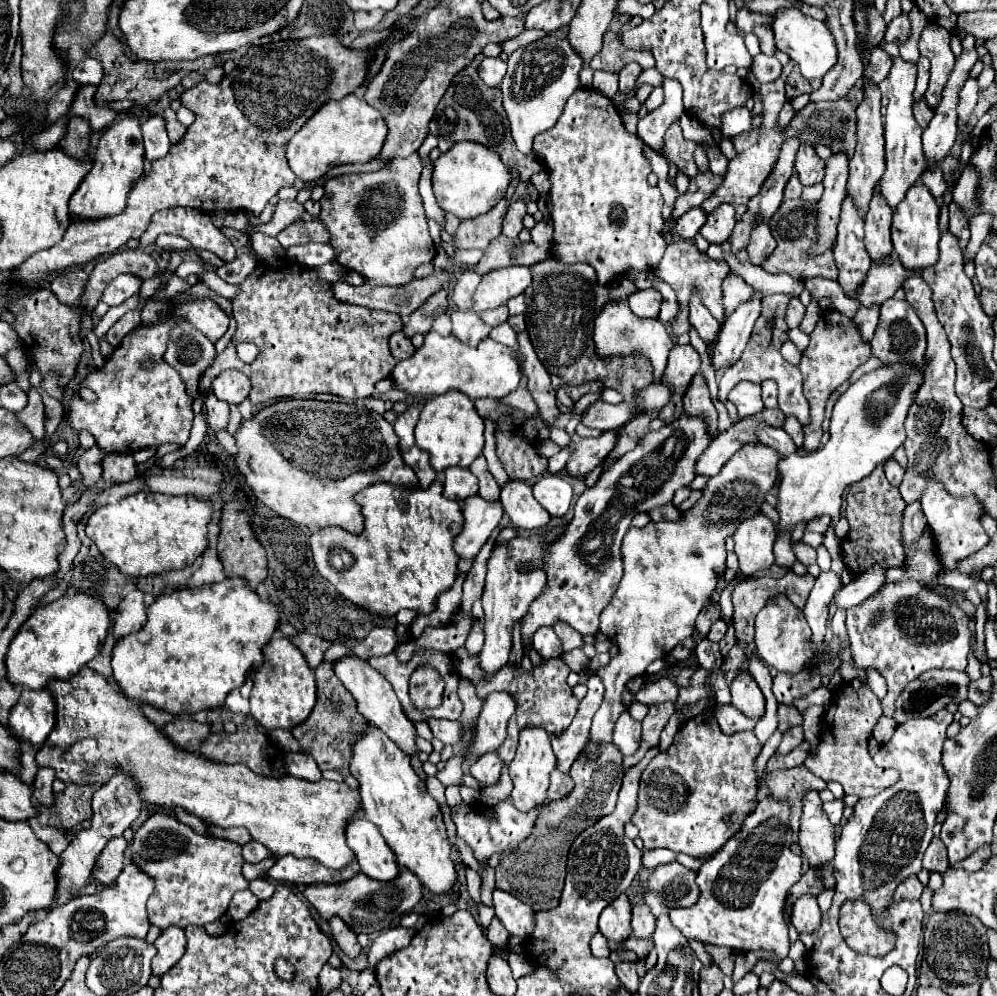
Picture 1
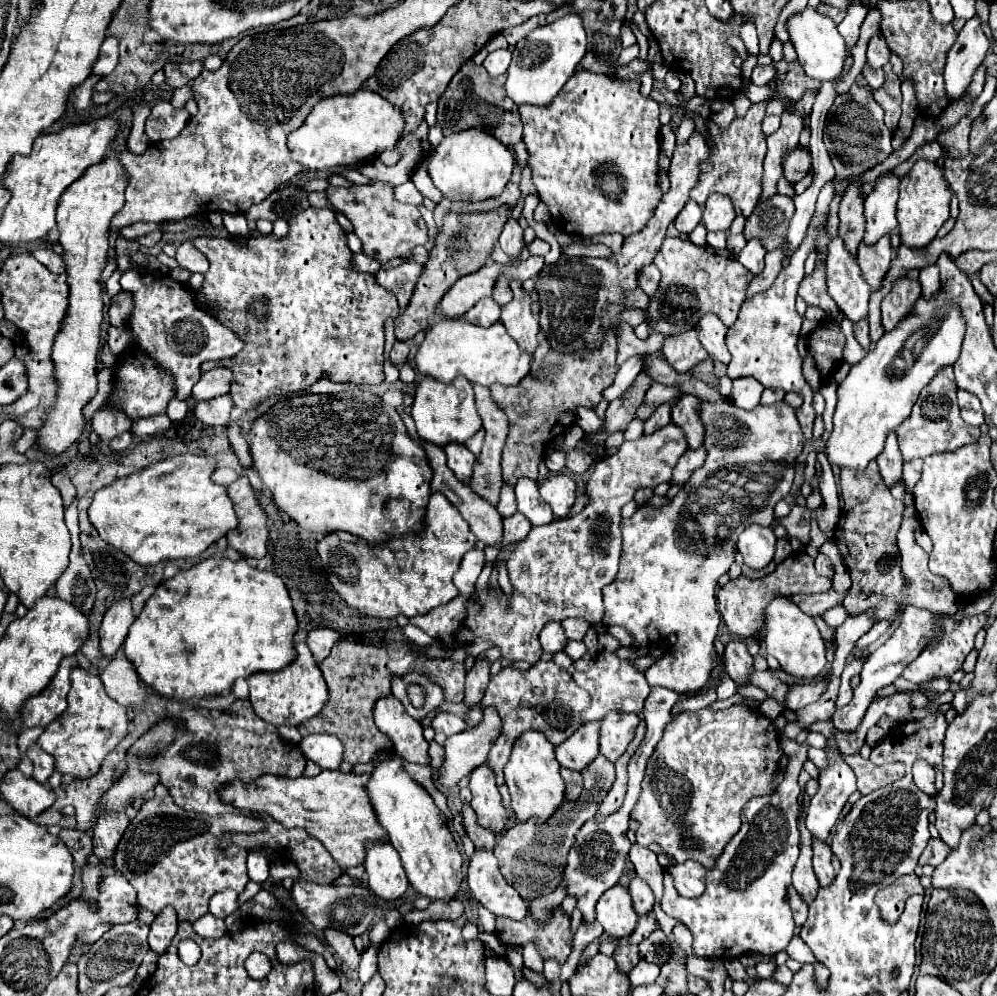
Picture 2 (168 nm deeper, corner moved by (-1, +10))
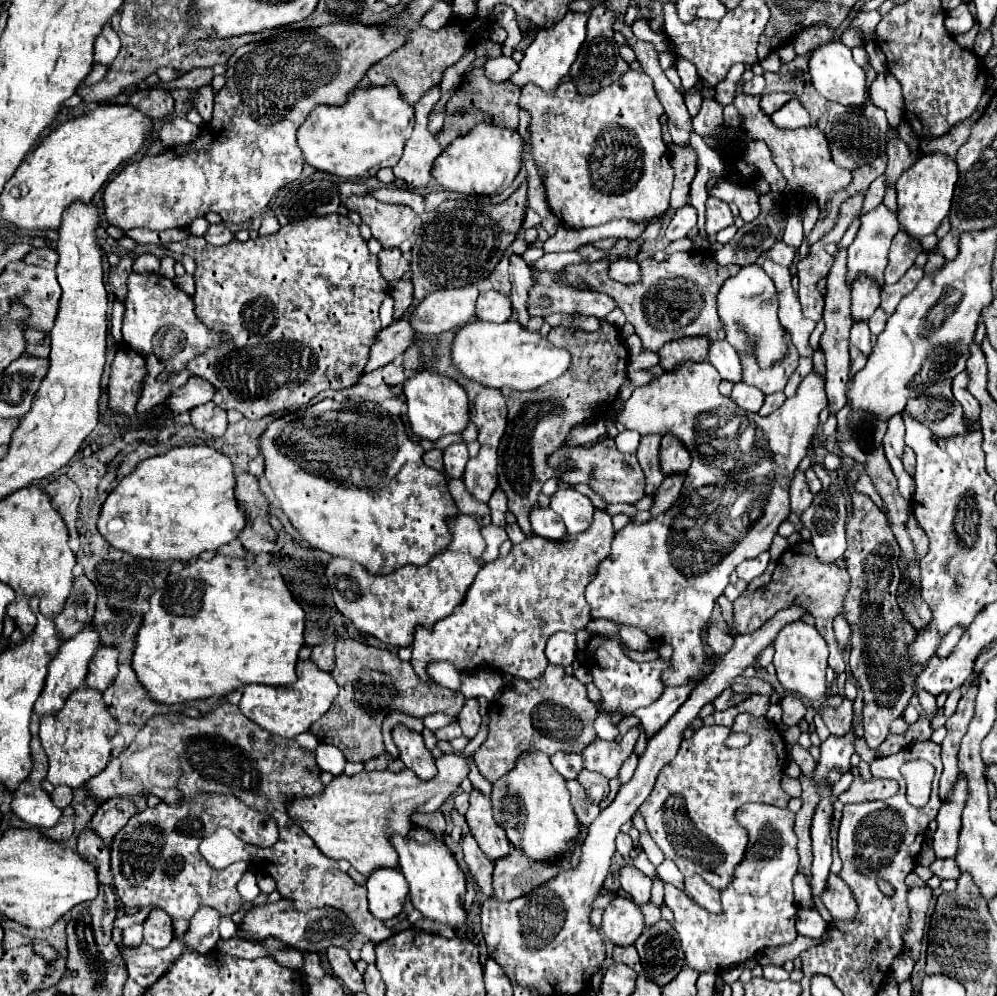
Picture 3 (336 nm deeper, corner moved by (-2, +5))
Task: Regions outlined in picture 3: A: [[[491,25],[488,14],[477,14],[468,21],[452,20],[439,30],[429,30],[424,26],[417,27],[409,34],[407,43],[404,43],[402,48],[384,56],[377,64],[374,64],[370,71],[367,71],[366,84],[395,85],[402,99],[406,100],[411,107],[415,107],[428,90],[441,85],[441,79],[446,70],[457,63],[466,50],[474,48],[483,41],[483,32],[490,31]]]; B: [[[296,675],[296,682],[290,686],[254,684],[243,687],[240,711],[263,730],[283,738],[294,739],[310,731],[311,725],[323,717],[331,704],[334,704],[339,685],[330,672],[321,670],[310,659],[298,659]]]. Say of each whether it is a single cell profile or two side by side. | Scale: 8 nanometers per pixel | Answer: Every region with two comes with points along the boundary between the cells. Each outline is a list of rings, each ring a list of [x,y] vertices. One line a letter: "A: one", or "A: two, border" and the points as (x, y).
A: one
B: one

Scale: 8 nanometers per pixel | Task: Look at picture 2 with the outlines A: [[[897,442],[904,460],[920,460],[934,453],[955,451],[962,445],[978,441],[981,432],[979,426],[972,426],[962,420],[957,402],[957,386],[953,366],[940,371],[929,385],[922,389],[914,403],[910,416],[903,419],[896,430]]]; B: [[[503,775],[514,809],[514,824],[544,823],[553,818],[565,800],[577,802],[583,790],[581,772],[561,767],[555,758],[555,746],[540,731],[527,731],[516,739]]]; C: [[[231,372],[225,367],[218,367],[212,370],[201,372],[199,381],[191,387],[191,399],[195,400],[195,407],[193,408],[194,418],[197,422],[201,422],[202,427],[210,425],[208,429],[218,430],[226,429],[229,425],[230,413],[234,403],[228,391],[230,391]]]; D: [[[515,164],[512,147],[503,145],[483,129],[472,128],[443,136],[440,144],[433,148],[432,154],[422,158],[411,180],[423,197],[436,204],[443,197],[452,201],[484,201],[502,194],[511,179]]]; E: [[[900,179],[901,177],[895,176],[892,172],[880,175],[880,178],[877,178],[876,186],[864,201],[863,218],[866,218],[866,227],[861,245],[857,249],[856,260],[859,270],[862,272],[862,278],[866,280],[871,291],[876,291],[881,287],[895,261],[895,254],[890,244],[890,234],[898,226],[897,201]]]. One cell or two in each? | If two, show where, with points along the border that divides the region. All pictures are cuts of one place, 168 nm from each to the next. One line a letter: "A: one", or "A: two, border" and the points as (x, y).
A: one
B: two, border (561, 767), (559, 772), (565, 787), (565, 799)
C: two, border (227, 394), (222, 393), (195, 402)
D: two, border (428, 155), (427, 173), (443, 196)
E: two, border (889, 234), (885, 234), (872, 245), (861, 244)

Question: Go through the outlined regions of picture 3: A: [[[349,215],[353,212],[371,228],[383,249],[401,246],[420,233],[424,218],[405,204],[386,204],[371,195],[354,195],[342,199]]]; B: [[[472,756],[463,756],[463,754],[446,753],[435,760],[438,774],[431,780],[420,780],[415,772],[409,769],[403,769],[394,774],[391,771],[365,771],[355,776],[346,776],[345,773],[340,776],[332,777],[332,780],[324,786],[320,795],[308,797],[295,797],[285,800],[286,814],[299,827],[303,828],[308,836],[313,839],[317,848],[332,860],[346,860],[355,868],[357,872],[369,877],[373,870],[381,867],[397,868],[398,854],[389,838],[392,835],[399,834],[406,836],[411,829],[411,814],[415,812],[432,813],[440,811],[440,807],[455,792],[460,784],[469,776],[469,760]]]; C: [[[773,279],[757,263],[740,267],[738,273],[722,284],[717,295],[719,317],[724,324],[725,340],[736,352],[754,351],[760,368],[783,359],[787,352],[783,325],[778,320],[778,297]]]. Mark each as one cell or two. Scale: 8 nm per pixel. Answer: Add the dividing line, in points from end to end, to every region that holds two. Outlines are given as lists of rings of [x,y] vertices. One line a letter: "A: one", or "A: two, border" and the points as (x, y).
A: one
B: one
C: one

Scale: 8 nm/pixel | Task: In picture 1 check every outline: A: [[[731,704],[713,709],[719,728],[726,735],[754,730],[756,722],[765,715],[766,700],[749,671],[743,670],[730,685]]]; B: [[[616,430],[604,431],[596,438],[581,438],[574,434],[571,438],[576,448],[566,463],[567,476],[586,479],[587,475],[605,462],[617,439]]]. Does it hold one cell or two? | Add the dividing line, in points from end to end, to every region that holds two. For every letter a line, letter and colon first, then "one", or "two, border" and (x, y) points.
A: two, border (729, 704), (742, 713), (755, 722)
B: one

